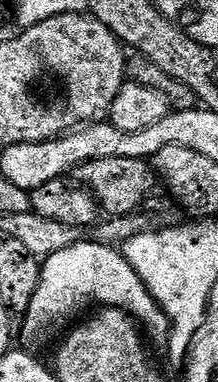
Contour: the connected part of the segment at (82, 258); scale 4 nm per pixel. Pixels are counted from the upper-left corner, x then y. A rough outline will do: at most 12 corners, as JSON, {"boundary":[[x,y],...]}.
{"boundary":[[116,247],[44,257],[22,334],[45,344],[88,304],[128,312],[152,343],[171,325]]}

